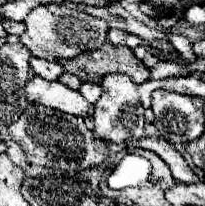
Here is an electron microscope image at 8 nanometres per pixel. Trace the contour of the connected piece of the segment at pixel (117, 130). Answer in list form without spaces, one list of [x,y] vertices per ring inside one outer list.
[[[109,73],[103,77],[101,87],[103,87],[103,93],[95,103],[95,115],[93,115],[95,133],[101,139],[113,141],[113,143],[125,143],[129,139],[143,137],[143,111],[145,109],[141,107],[137,85],[125,73]]]

